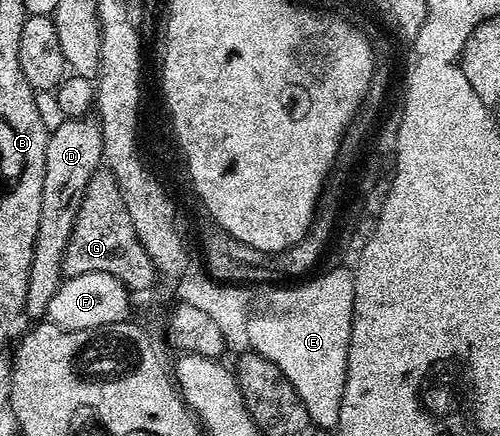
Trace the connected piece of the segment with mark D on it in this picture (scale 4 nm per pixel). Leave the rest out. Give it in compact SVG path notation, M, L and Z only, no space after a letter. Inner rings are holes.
M90 115L67 118L49 132L46 147L42 185L42 211L39 217L39 231L35 239L30 279L27 281L27 297L24 313L29 309L43 309L48 312L50 299L63 280L61 263L65 247L69 243L77 209L89 179L102 163L102 135L99 120Z

